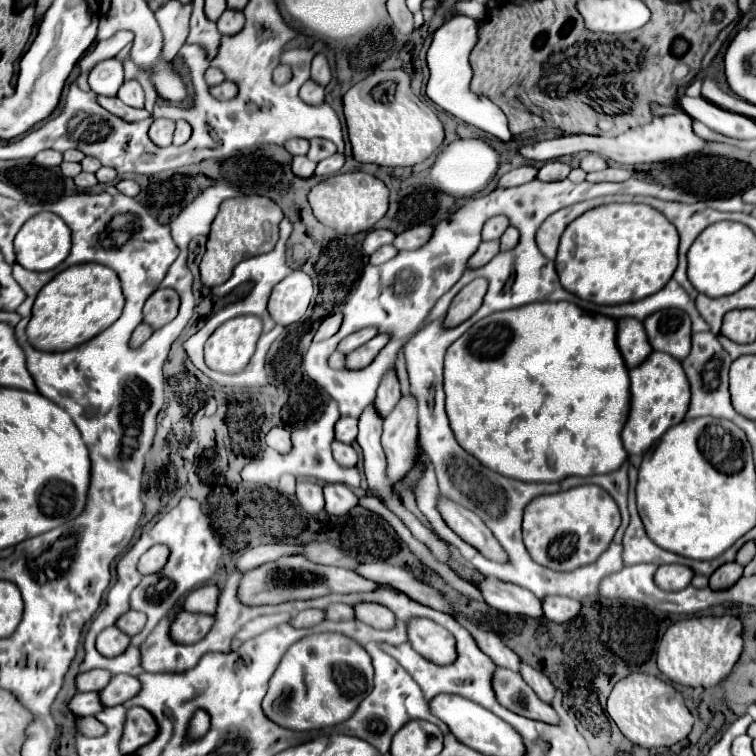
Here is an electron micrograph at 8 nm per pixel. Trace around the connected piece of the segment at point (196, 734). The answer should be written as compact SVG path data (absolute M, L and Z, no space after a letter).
M198 709L194 713L194 717L190 719L190 725L188 725L188 731L186 731L186 737L188 739L202 739L210 729L210 717L206 711Z

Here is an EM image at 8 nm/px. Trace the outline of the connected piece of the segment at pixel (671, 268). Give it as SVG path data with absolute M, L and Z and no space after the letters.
M612 203L586 211L560 239L556 271L566 291L598 305L640 301L660 291L678 267L680 235L660 211L636 203Z

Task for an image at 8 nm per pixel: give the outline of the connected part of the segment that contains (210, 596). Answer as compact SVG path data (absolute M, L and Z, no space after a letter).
M204 585L194 589L186 601L184 601L184 611L188 613L204 613L204 615L214 615L218 603L218 587L216 585Z

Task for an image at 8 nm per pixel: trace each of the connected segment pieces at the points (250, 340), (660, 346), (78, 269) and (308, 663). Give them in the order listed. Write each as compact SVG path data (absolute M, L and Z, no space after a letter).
M244 315L244 317L234 317L226 323L222 323L212 335L210 339L206 341L206 347L204 347L204 359L206 359L206 365L214 371L220 371L220 373L240 373L250 357L254 355L254 349L256 349L256 341L262 333L262 319L260 317L254 317L254 315Z
M664 309L644 321L654 351L668 353L678 361L692 349L692 321L682 309Z
M100 263L72 265L40 289L32 307L32 319L26 327L26 337L38 351L68 351L90 341L102 333L102 329L108 329L122 315L122 307L124 295L120 281L110 267Z
M316 633L310 637L300 639L294 643L284 659L280 661L278 669L274 671L270 679L268 693L262 701L264 715L274 721L280 727L286 727L290 731L314 731L332 727L338 723L344 723L352 717L356 707L362 703L362 699L372 691L372 663L370 655L350 637L340 633Z

